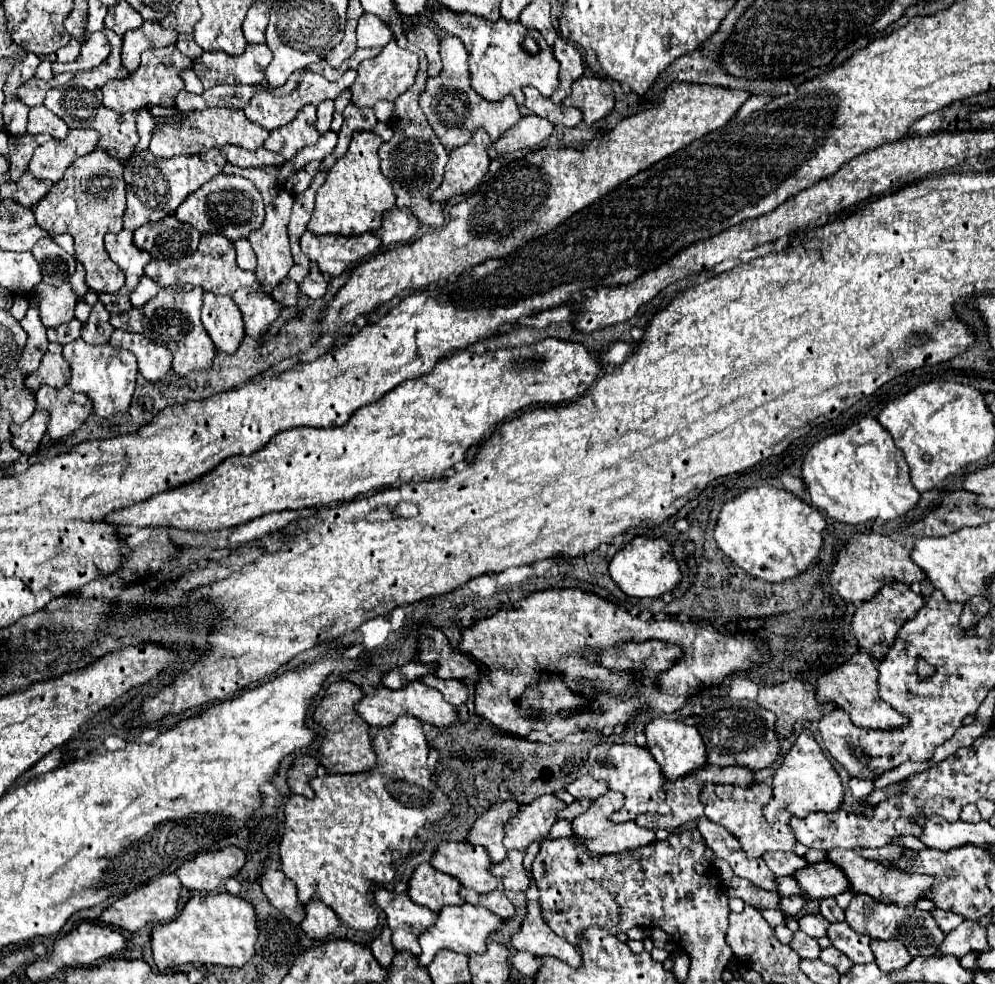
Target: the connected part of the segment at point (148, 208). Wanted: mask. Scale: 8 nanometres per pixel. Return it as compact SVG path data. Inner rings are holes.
M212 149L210 153L200 153L194 157L172 157L160 159L152 157L152 153L134 153L124 163L126 177L126 197L128 209L124 213L124 229L136 231L146 223L156 223L168 215L174 215L174 209L204 183L222 173L226 165L226 157L222 157L220 149Z

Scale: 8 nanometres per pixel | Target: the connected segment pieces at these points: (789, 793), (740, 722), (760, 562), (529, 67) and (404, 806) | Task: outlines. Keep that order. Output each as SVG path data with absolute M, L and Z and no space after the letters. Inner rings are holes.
M804 729L798 741L792 745L790 753L784 757L782 765L776 769L772 799L764 809L764 817L766 821L774 823L780 809L790 811L794 817L808 817L814 811L826 811L826 813L838 811L844 801L844 793L846 793L846 787L842 785L830 759L822 753L812 731Z
M724 695L708 697L708 701L702 705L702 711L698 713L698 731L702 733L702 739L706 741L708 751L708 763L730 767L730 765L742 765L750 767L754 771L770 767L780 757L780 739L776 735L776 715L756 701L748 699L730 699Z
M754 487L728 501L718 517L714 539L718 547L748 575L778 583L798 577L820 555L826 519L800 497L778 487Z
M448 9L434 11L432 15L436 27L450 31L452 35L460 37L468 49L468 65L470 65L470 81L472 89L480 93L486 101L500 101L506 95L512 95L516 105L524 105L522 87L530 85L536 87L544 97L550 97L558 89L558 71L560 65L552 53L552 47L544 41L544 37L534 31L526 29L524 25L508 23L498 19L496 23L482 21L482 17L474 17L472 13L454 13Z
M400 717L394 725L386 727L386 729L380 729L376 735L374 735L374 751L378 755L378 761L376 761L376 767L370 769L370 771L362 771L362 773L356 773L356 775L338 775L338 773L326 773L322 777L316 777L310 785L312 789L316 791L316 797L314 799L306 799L302 795L292 795L290 801L286 803L286 829L284 829L284 837L282 837L282 843L280 843L280 859L282 859L282 871L288 879L292 879L298 887L298 899L302 905L306 905L310 899L316 899L316 901L322 901L324 905L332 907L336 911L336 915L340 917L340 921L352 929L358 929L358 931L372 931L376 925L378 925L378 911L372 907L370 903L370 889L376 885L376 883L388 883L394 879L396 875L396 865L398 861L404 861L410 853L410 841L418 835L418 829L422 829L426 823L434 823L434 821L440 821L444 819L446 815L452 813L454 809L454 801L448 797L446 791L442 791L434 779L434 773L430 771L428 767L428 753L430 753L430 747L428 747L428 741L426 741L426 735L424 735L424 729L422 729L422 721L418 721L416 717Z

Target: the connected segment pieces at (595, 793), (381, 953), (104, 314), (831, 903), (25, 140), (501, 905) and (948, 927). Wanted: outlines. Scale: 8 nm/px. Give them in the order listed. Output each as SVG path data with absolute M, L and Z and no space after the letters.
M586 775L586 777L580 777L580 779L572 781L572 783L566 787L566 791L572 793L576 799L584 799L584 797L588 797L588 799L598 799L600 795L604 795L604 793L608 791L608 785L606 785L606 781L598 781L598 779L594 779L594 777Z
M384 927L380 937L376 937L372 943L370 943L370 949L374 953L374 957L378 959L378 963L382 967L390 967L392 965L392 959L394 959L394 953L396 949L392 947L392 929L390 927Z
M98 301L94 307L92 307L92 313L90 313L90 319L84 323L82 327L82 339L90 345L106 345L110 335L112 335L114 327L110 323L110 313L108 309Z
M828 897L828 899L822 899L822 901L820 901L820 913L822 913L822 917L826 917L830 923L834 923L834 921L844 921L844 911L836 905L834 897Z
M22 135L22 137L10 137L10 175L12 181L18 181L22 177L22 173L28 169L28 163L32 159L32 153L36 147L40 147L42 143L46 143L48 139L52 139L50 135Z
M460 889L460 895L472 903L472 905L482 905L486 909L490 909L492 913L500 915L502 919L510 919L514 915L514 905L512 901L502 893L502 891L490 891L490 893L476 893L470 889Z
M934 909L932 915L944 933L950 933L964 921L964 917L960 913L952 913L952 911L944 911L944 909Z

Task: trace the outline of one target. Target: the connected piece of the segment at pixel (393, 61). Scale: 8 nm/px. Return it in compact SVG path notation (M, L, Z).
M390 41L376 57L366 59L358 67L358 79L350 87L352 91L352 103L360 109L374 107L376 101L394 101L398 95L402 95L410 85L414 85L416 79L416 57L414 53L400 49L396 41Z

